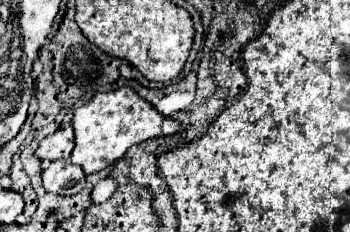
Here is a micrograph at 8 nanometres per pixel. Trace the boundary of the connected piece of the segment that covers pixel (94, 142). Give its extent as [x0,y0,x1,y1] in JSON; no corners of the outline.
[71,86,179,174]

